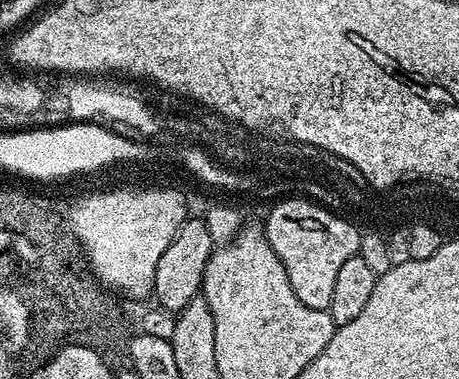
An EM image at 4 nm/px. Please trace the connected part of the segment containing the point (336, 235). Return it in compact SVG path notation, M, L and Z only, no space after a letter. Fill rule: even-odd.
M281 198L273 205L263 231L271 250L275 250L279 262L283 262L283 270L287 270L295 298L299 298L303 306L311 306L311 310L328 310L339 270L343 262L347 262L347 256L358 255L361 240L346 220L340 220L335 212L312 199Z

